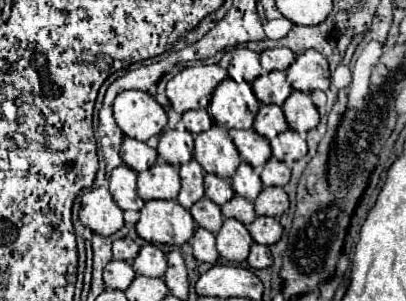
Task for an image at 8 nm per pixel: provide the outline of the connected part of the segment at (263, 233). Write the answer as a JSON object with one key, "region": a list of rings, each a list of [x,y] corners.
{"region":[[[257,217],[251,225],[247,225],[247,229],[249,229],[255,243],[267,245],[267,247],[277,243],[281,239],[281,235],[283,235],[281,223],[277,219],[273,219],[273,217]]]}

